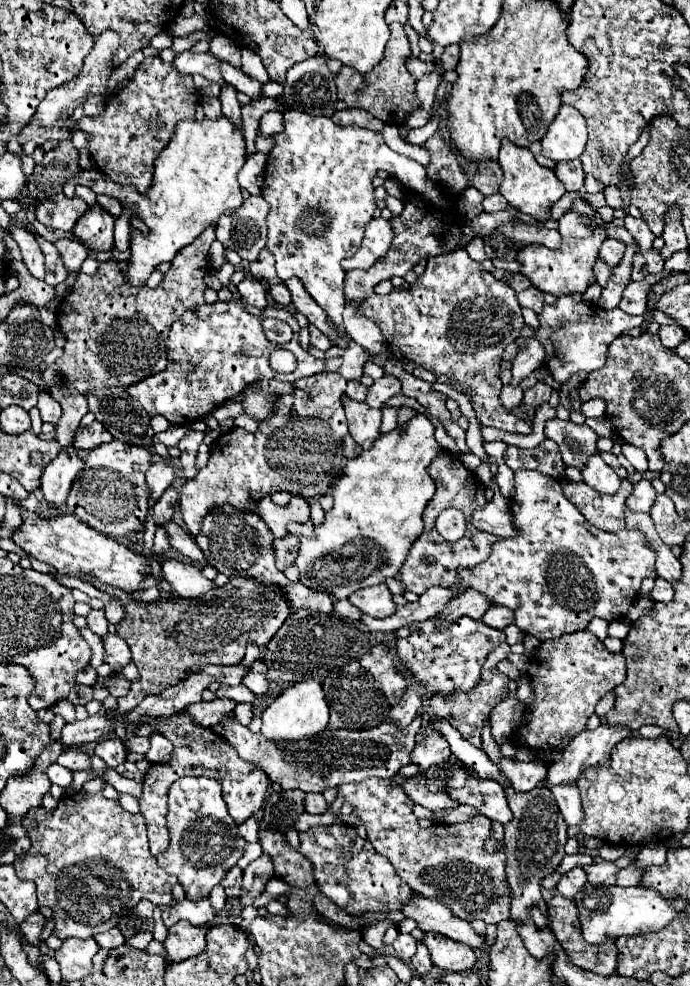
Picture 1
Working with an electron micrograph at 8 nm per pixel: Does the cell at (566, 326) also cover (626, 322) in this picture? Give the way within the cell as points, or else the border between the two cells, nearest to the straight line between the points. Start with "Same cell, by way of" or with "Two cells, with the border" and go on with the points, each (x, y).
Same cell, by way of (596, 328)

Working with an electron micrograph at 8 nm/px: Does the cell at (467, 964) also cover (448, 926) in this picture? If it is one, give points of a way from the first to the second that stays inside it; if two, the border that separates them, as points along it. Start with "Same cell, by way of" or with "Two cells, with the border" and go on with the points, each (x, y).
Two cells, with the border (425, 932), (438, 932), (477, 951)

